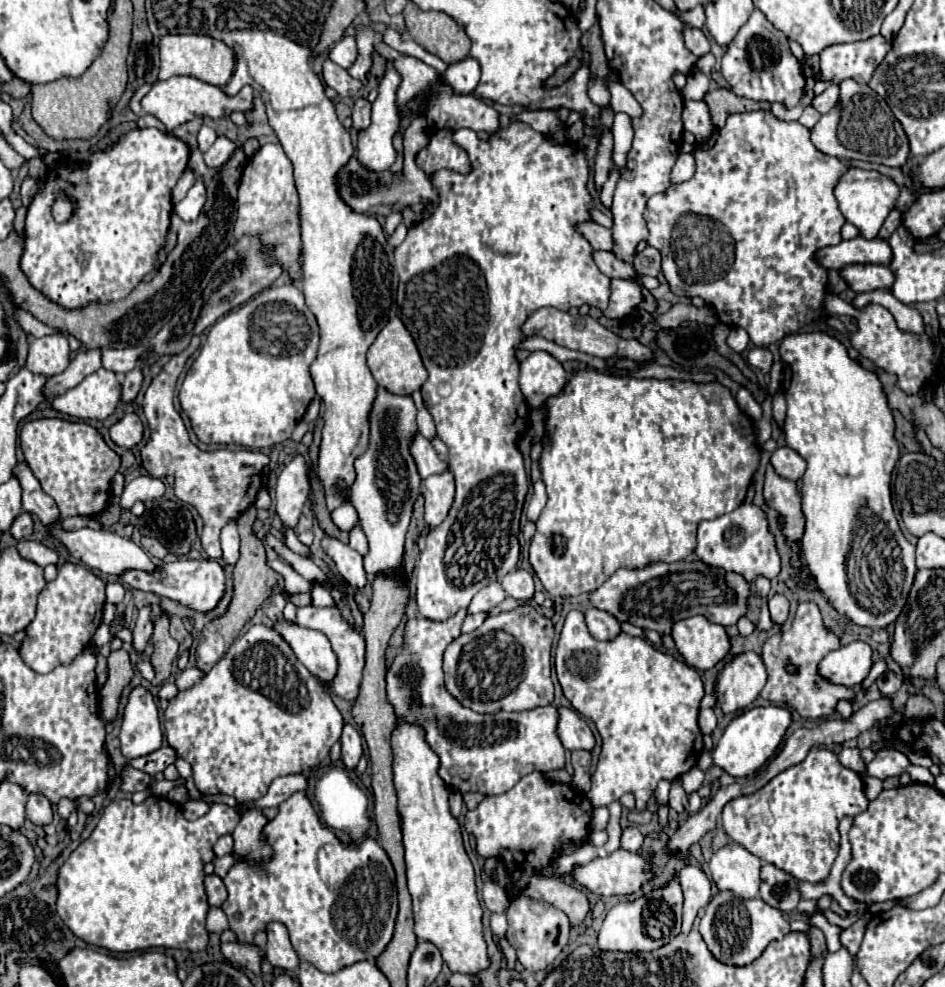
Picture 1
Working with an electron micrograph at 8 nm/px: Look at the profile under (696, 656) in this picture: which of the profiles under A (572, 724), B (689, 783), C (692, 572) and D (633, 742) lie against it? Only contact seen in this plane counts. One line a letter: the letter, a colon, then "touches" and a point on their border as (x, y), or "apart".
A: apart
B: apart
C: touches (696, 615)
D: touches (692, 666)

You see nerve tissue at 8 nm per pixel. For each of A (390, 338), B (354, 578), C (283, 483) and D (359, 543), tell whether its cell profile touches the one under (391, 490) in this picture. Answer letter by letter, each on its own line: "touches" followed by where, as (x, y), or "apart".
A: touches (393, 393)
B: touches (363, 565)
C: apart
D: touches (365, 537)

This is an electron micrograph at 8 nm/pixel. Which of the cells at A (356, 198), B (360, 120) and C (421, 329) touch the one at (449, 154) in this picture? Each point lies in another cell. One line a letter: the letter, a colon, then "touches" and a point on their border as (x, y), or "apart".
A: touches (418, 153)
B: apart
C: touches (451, 168)

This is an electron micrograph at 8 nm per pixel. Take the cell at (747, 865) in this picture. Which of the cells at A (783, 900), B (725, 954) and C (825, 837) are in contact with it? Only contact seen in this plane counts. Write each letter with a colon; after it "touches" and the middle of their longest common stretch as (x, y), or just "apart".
A: touches (760, 879)
B: touches (738, 895)
C: touches (748, 850)

